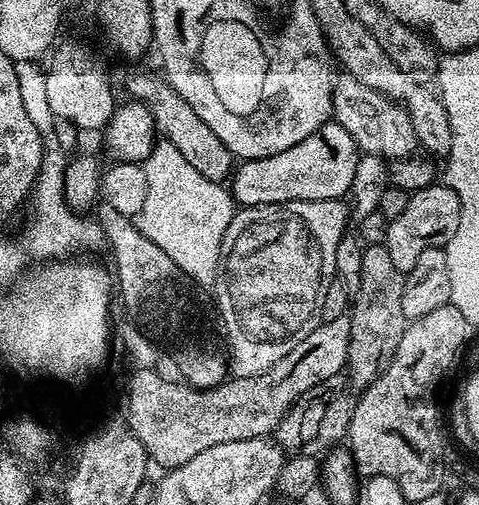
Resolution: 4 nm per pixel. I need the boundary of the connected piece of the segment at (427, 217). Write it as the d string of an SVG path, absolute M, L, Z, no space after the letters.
M435 182L426 188L421 188L410 193L408 206L396 218L386 225L385 246L396 270L403 274L416 266L416 261L424 250L433 248L445 248L452 238L460 223L460 198L456 190L445 182Z

